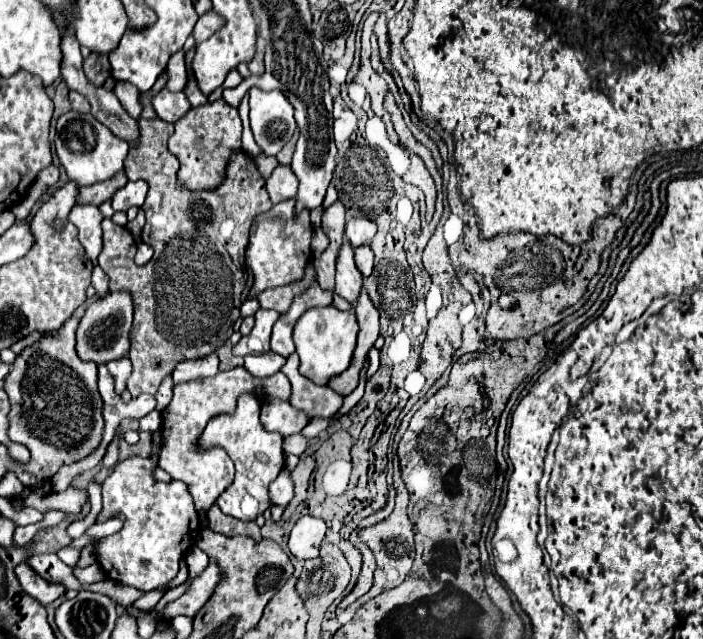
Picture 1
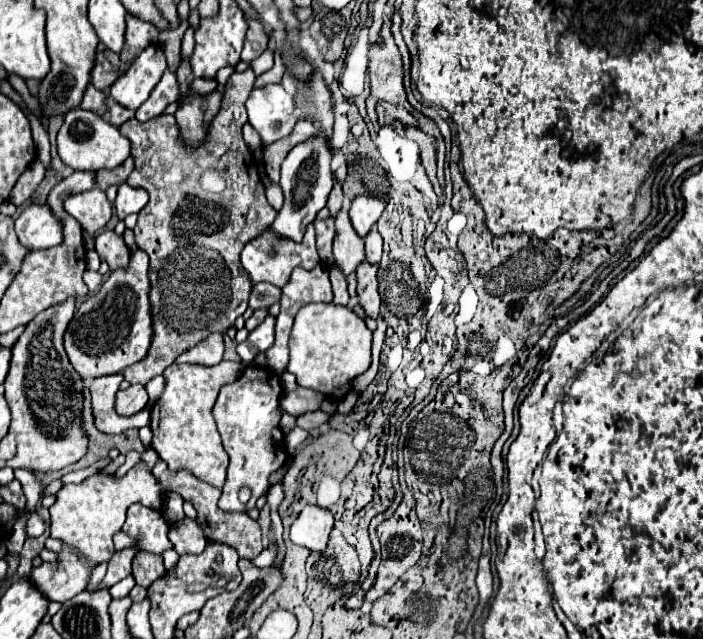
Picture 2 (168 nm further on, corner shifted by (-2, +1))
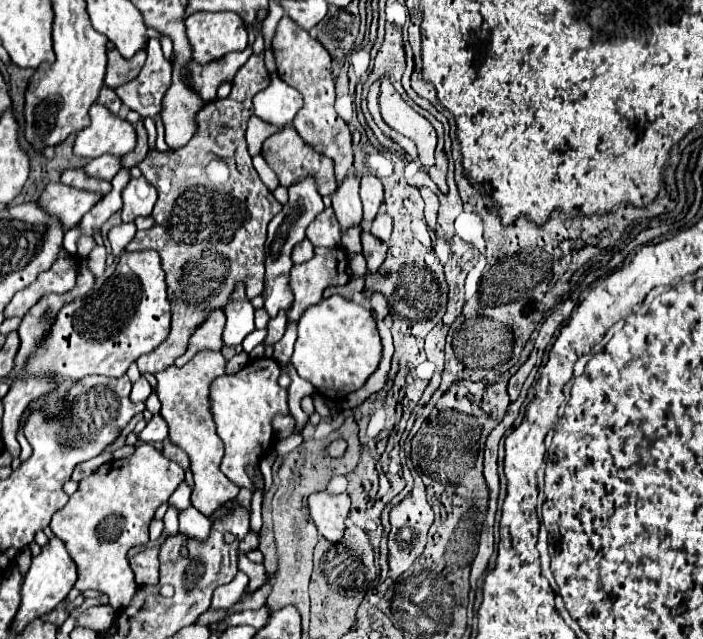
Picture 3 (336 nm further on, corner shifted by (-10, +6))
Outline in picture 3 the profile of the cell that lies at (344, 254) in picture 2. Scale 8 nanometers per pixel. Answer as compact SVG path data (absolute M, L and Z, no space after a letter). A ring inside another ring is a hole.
M345 178L345 182L333 194L333 210L341 224L341 232L361 224L361 200L359 200L359 180Z

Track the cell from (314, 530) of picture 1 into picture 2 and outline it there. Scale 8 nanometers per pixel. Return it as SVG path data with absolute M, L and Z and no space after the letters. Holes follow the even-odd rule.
M307 505L293 521L289 533L295 545L303 545L309 551L325 551L331 529L333 529L333 513L317 505Z

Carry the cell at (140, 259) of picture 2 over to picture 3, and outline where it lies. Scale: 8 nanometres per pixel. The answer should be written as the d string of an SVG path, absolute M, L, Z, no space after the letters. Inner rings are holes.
M155 250L123 252L115 274L99 292L77 298L57 314L43 344L27 362L27 374L65 376L81 380L91 374L125 376L127 368L141 356L153 352L169 336L169 298L165 274Z

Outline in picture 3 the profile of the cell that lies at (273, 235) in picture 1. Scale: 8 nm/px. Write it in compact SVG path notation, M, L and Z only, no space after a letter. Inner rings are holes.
M305 238L303 242L299 242L299 244L293 248L291 260L293 260L293 264L303 264L303 262L311 260L313 256L315 256L315 248L313 248L313 244Z

